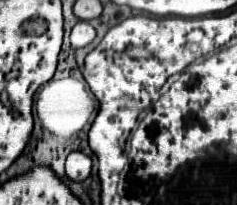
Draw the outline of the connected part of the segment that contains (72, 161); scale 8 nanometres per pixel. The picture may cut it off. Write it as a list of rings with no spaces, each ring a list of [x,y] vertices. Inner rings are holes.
[[[71,152],[65,162],[65,176],[75,182],[83,182],[91,174],[91,160],[83,152]]]

